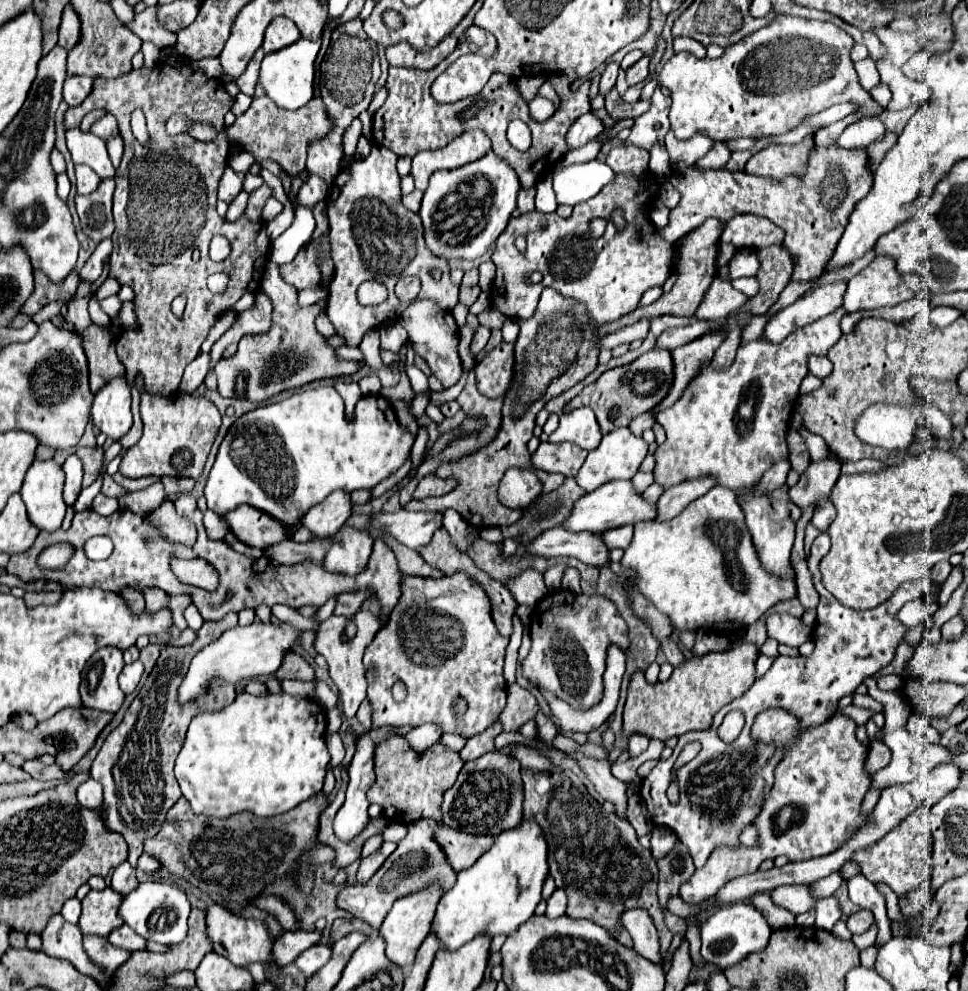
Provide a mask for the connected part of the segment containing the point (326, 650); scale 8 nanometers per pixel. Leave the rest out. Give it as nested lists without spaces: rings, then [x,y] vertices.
[[[361,609],[361,611],[355,615],[353,621],[357,623],[357,629],[359,629],[359,631],[357,631],[357,635],[355,635],[351,641],[341,643],[341,629],[345,627],[347,619],[333,615],[331,619],[327,619],[327,621],[321,623],[321,629],[317,631],[317,643],[315,643],[317,653],[321,653],[321,655],[325,657],[325,661],[327,661],[327,665],[329,665],[329,675],[331,675],[333,683],[335,683],[337,689],[339,689],[339,699],[341,699],[341,703],[343,703],[343,713],[345,713],[347,719],[353,719],[353,717],[355,717],[361,701],[365,699],[367,679],[365,679],[365,669],[363,669],[361,659],[363,659],[365,647],[373,641],[375,633],[381,629],[379,619],[377,619],[375,615],[371,615],[369,611],[365,611],[365,609]]]

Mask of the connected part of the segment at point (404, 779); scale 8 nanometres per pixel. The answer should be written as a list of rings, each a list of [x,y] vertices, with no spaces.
[[[389,737],[375,749],[375,773],[377,781],[369,789],[367,799],[369,803],[377,803],[383,809],[383,815],[391,823],[413,823],[417,819],[433,817],[435,821],[443,823],[441,803],[443,793],[455,783],[459,769],[465,761],[459,757],[457,751],[447,749],[443,743],[429,747],[427,751],[419,753],[411,749],[407,739],[403,737]]]

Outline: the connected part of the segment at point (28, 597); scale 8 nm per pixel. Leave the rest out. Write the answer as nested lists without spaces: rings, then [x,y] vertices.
[[[27,591],[25,593],[25,605],[29,609],[37,607],[37,605],[55,605],[61,599],[61,591],[53,591],[53,593],[39,593],[39,591]]]

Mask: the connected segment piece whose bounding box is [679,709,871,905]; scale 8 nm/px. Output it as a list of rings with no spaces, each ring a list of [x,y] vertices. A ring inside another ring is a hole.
[[[783,709],[763,711],[753,725],[753,737],[759,741],[765,741],[765,743],[783,745],[787,755],[781,761],[781,765],[777,765],[775,785],[769,793],[769,801],[765,801],[761,815],[755,821],[755,827],[759,829],[759,847],[749,849],[749,847],[741,845],[737,849],[717,849],[717,853],[713,853],[713,857],[707,861],[707,865],[703,869],[697,869],[695,875],[687,883],[681,885],[679,897],[687,905],[697,905],[697,903],[703,903],[709,897],[713,897],[727,881],[747,875],[747,873],[755,873],[765,859],[775,859],[779,855],[785,855],[791,861],[805,861],[805,859],[823,857],[827,853],[833,853],[845,841],[849,841],[857,833],[857,829],[861,829],[861,825],[865,825],[869,821],[869,815],[871,815],[871,813],[861,813],[863,797],[871,787],[871,775],[865,771],[865,759],[867,759],[869,747],[863,745],[855,737],[855,729],[857,729],[857,725],[853,719],[849,719],[847,715],[835,715],[829,721],[825,721],[825,725],[819,725],[817,729],[803,731],[799,737],[795,737],[795,733],[797,733],[795,717],[789,717],[789,713],[785,713]]]

